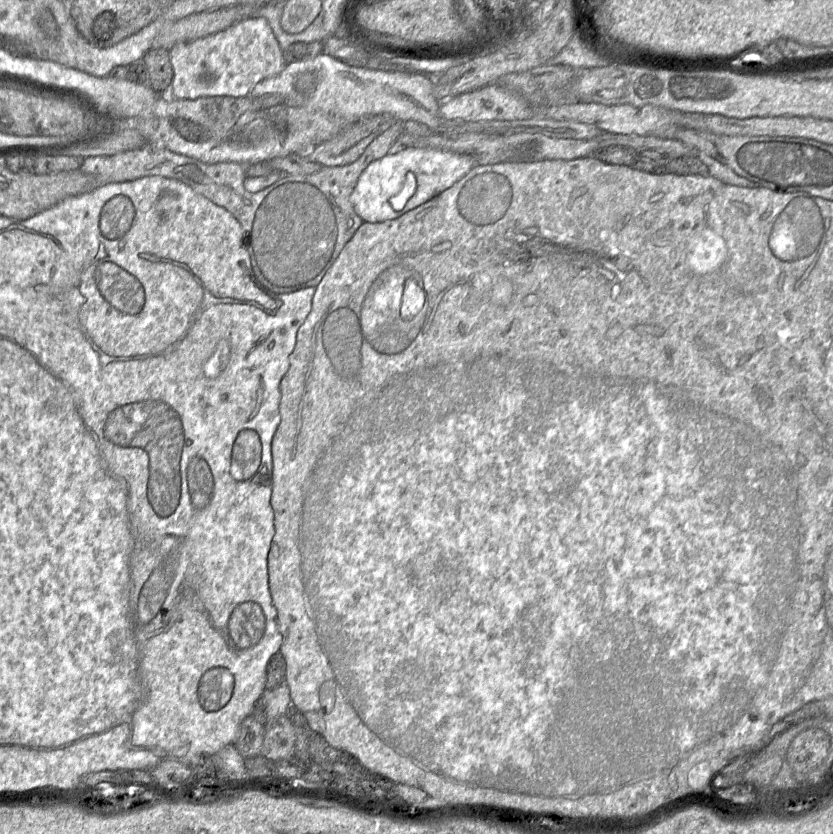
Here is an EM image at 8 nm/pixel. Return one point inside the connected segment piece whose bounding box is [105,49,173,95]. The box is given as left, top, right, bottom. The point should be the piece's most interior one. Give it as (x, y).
(155, 69)

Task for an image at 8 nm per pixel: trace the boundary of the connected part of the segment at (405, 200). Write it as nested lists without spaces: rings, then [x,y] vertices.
[[[396,148],[372,162],[361,174],[350,196],[364,222],[393,220],[451,187],[477,165],[477,157],[437,149]]]

